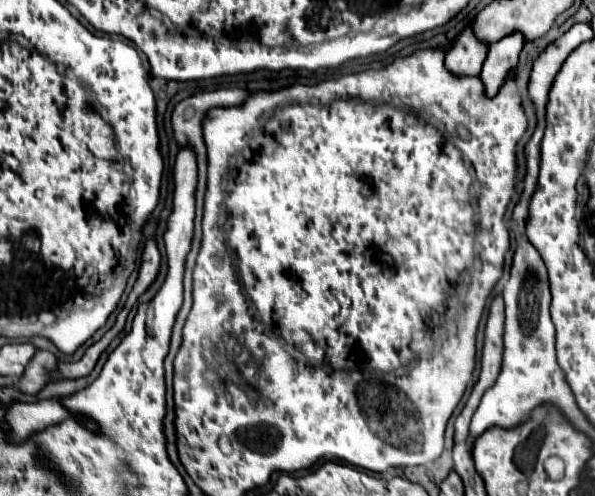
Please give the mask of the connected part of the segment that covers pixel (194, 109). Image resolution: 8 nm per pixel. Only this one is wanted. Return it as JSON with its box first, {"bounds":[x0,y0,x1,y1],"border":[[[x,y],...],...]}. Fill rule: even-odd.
{"bounds":[172,89,250,255],"border":[[[218,89],[218,91],[198,93],[198,95],[184,99],[182,103],[178,103],[174,109],[174,115],[172,115],[172,127],[174,127],[174,135],[176,135],[178,145],[184,147],[184,145],[192,143],[192,147],[196,149],[196,155],[198,155],[198,191],[196,191],[196,219],[194,219],[196,231],[194,231],[194,241],[192,241],[194,255],[198,255],[200,239],[202,239],[202,211],[204,211],[204,193],[206,193],[206,143],[202,137],[202,121],[206,119],[206,113],[210,109],[242,105],[242,101],[246,101],[246,97],[250,97],[250,91],[246,91],[246,89]]]}

